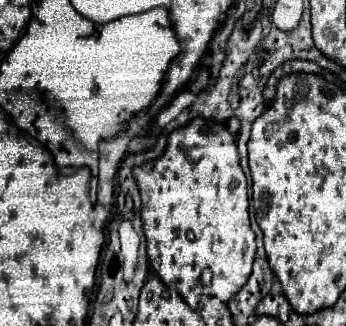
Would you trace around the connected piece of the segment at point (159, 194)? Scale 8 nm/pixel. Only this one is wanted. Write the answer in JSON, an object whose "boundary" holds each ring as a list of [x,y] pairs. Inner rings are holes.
{"boundary":[[[195,118],[193,122],[189,122],[185,128],[179,128],[175,130],[171,136],[169,136],[169,144],[167,144],[167,150],[165,154],[155,160],[155,162],[147,162],[139,168],[133,170],[135,174],[135,180],[139,184],[139,192],[141,192],[141,220],[143,220],[143,230],[145,230],[145,238],[147,238],[147,256],[149,256],[149,264],[151,264],[151,270],[157,272],[157,278],[165,284],[165,286],[171,286],[179,292],[179,296],[193,308],[193,310],[199,310],[201,308],[201,296],[207,296],[207,298],[217,298],[221,300],[223,304],[227,304],[249,280],[251,276],[251,266],[253,266],[253,260],[255,260],[255,234],[249,226],[249,198],[247,198],[247,178],[239,166],[239,160],[237,160],[237,144],[235,144],[235,136],[229,134],[227,126],[223,124],[209,124],[207,120],[201,120],[201,118]],[[203,270],[211,272],[211,282],[209,282],[209,288],[203,286]]]}

